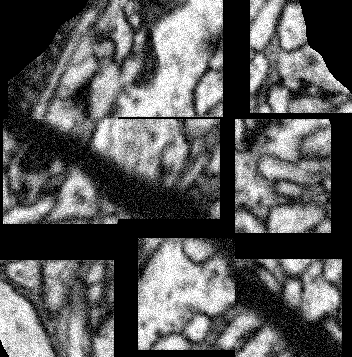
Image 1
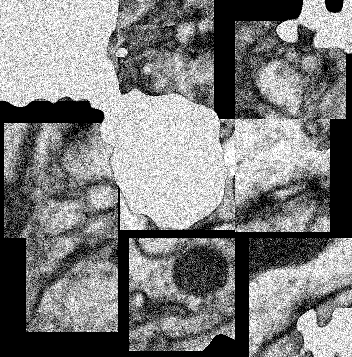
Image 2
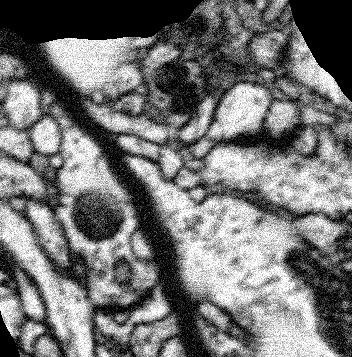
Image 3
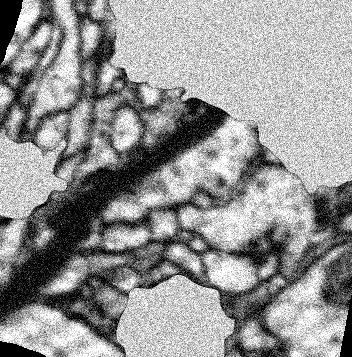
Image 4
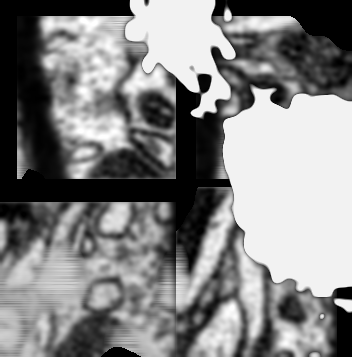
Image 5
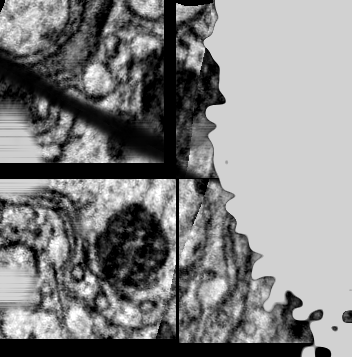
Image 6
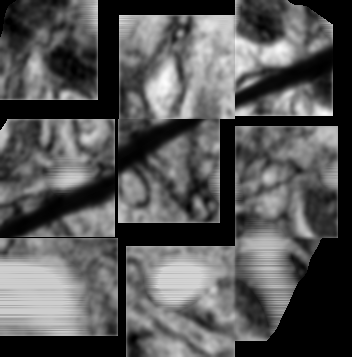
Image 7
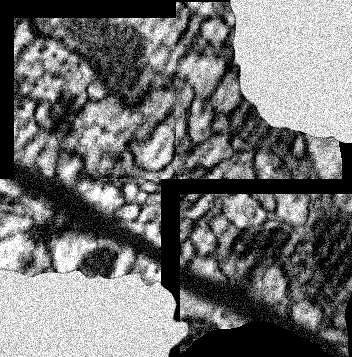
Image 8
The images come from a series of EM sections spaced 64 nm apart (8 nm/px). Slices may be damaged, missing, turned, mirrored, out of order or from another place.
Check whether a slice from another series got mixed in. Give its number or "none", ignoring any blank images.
6

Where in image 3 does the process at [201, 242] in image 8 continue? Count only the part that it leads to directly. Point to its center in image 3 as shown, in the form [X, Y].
[194, 129]

